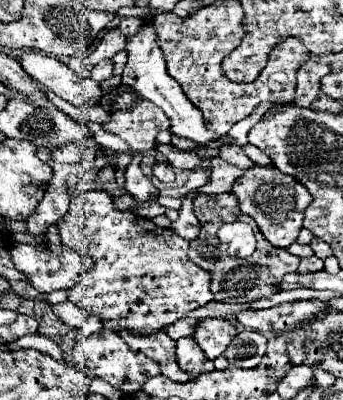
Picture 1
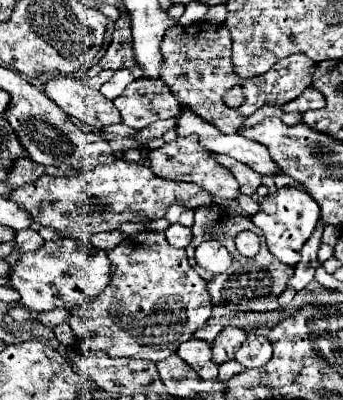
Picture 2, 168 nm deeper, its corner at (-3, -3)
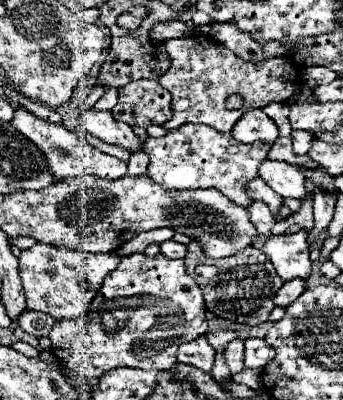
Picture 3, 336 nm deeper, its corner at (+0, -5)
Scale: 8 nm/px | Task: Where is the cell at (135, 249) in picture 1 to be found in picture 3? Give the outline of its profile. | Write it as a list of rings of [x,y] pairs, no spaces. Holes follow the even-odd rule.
[[[136,252],[136,254],[124,256],[118,268],[110,272],[110,276],[106,276],[102,288],[98,290],[98,296],[78,320],[56,322],[48,336],[52,340],[52,354],[58,360],[62,360],[66,368],[76,370],[84,378],[94,378],[118,366],[130,366],[130,368],[142,368],[142,370],[168,370],[170,366],[176,364],[178,346],[206,334],[206,330],[208,330],[208,324],[206,324],[206,306],[204,306],[202,290],[196,284],[196,280],[186,274],[184,260],[170,260],[170,258],[164,258],[162,254],[156,254],[154,258],[150,258],[146,254]],[[146,294],[166,302],[168,308],[146,308],[136,304],[136,296],[146,296]]]

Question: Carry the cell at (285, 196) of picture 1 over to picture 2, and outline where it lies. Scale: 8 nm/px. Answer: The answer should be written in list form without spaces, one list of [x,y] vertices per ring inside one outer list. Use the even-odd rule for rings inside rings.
[[[279,188],[277,192],[261,198],[259,204],[261,204],[261,212],[255,214],[253,224],[257,228],[261,228],[269,252],[277,260],[281,260],[283,264],[295,268],[301,260],[301,248],[307,242],[307,238],[313,234],[313,230],[319,222],[319,216],[321,216],[321,210],[319,210],[317,202],[303,190]]]

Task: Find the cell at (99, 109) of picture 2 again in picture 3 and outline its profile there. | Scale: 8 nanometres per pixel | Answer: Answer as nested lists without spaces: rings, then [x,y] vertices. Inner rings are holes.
[[[90,108],[88,112],[84,112],[80,116],[80,122],[100,140],[104,142],[110,142],[110,144],[118,144],[126,150],[136,150],[140,148],[140,140],[136,138],[136,134],[132,132],[132,128],[128,124],[122,124],[122,122],[116,122],[112,112],[110,110],[96,110],[96,108]]]

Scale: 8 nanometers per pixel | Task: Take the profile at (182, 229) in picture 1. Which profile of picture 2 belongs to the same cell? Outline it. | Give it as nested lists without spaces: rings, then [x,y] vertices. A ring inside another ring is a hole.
[[[171,224],[165,230],[165,238],[167,238],[169,246],[173,246],[173,248],[187,248],[191,238],[193,238],[193,234],[191,234],[189,228],[185,228],[181,224]]]

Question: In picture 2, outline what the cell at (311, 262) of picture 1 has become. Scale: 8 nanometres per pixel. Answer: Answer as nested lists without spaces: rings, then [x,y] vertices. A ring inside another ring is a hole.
[[[319,222],[317,228],[315,228],[315,232],[311,234],[311,238],[305,242],[305,246],[303,246],[303,258],[295,266],[295,274],[287,282],[287,288],[299,292],[299,290],[303,290],[315,278],[315,270],[319,266],[319,262],[317,262],[317,250],[321,246],[323,230],[325,230],[325,222]]]

